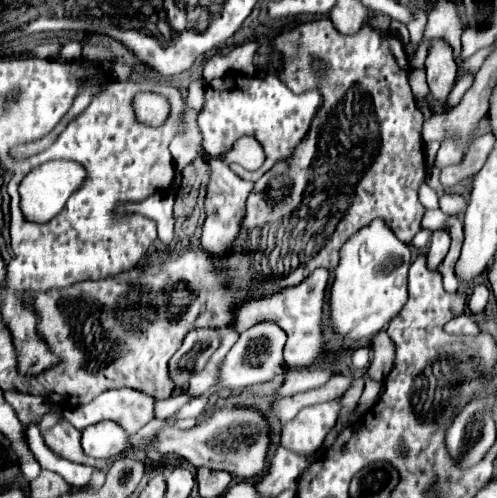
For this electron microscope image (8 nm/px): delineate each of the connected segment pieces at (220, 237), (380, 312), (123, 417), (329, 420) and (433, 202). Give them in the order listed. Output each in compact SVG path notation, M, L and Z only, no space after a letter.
M206 154L206 162L212 166L212 178L207 185L206 199L206 222L202 226L202 246L204 252L210 256L228 256L230 250L228 246L236 240L238 236L238 228L244 220L244 212L246 212L246 200L254 188L254 182L246 182L240 180L230 168L228 168L228 156L216 158L212 160Z
M372 220L356 232L340 250L340 264L334 270L330 288L332 330L344 342L372 338L406 304L406 276L412 262L410 244L400 242L384 220Z
M106 390L90 404L66 410L66 420L78 430L84 430L88 424L96 424L100 420L116 420L134 434L154 418L154 402L156 398L142 390Z
M334 398L330 402L312 404L302 410L306 416L296 416L280 434L280 444L296 454L312 456L320 450L326 434L330 428L334 428L338 414L342 410L340 398Z
M423 182L418 189L419 200L422 205L427 209L438 209L439 208L439 197L436 192Z

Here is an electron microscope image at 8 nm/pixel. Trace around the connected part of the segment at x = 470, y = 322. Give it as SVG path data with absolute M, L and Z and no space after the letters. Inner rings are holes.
M464 312L456 318L452 318L450 322L446 322L444 330L448 334L464 334L464 336L476 336L480 332L480 326L476 324L474 316L470 312Z

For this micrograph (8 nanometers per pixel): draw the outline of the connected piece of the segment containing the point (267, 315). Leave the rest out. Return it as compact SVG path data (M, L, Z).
M318 268L298 286L284 288L276 294L242 302L234 312L234 320L230 328L236 332L244 332L246 328L258 322L276 322L288 334L288 342L284 346L284 362L290 368L306 368L334 356L336 352L326 348L324 334L322 334L322 312L324 312L324 294L326 294L328 278L330 272L326 268Z

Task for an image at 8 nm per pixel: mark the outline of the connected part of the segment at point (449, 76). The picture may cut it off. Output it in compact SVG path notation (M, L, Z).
M432 40L432 48L426 58L426 74L428 74L430 94L442 106L446 106L448 94L454 88L456 70L458 68L456 62L452 60L452 48L448 48L448 44Z

